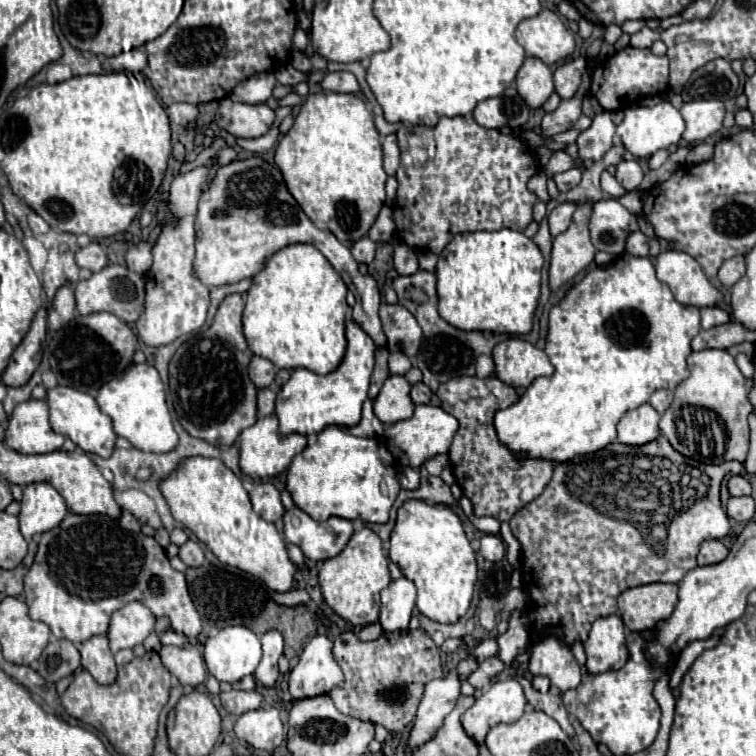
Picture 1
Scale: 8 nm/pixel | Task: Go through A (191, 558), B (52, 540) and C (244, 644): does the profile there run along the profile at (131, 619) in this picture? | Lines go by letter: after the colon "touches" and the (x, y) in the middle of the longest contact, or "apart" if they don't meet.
A: apart
B: touches (125, 605)
C: apart

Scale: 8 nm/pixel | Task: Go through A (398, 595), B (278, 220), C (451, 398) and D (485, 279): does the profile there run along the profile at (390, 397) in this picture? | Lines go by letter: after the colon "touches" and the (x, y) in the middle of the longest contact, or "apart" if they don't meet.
A: apart
B: touches (381, 387)
C: apart
D: apart

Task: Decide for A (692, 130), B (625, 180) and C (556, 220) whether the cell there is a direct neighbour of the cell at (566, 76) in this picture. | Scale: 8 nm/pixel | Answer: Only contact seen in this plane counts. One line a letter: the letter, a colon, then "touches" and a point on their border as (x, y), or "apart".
A: apart
B: apart
C: apart

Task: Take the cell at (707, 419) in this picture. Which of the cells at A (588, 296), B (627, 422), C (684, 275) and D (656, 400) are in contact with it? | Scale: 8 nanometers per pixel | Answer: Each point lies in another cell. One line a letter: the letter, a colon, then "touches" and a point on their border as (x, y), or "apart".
A: touches (688, 371)
B: touches (659, 424)
C: apart
D: touches (670, 403)

